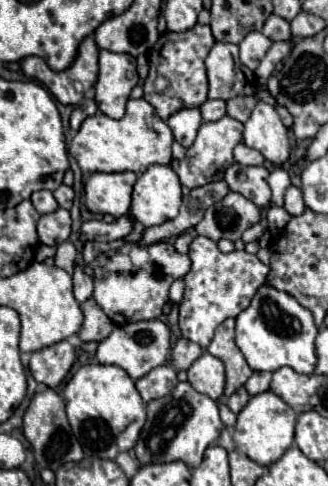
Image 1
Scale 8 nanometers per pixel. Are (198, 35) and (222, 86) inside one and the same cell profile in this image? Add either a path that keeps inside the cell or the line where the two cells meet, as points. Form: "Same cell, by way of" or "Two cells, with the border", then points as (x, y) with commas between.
Two cells, with the border (207, 100), (208, 78), (205, 60), (208, 56), (208, 53), (210, 52), (210, 49), (212, 49), (212, 47), (214, 46), (215, 42)

